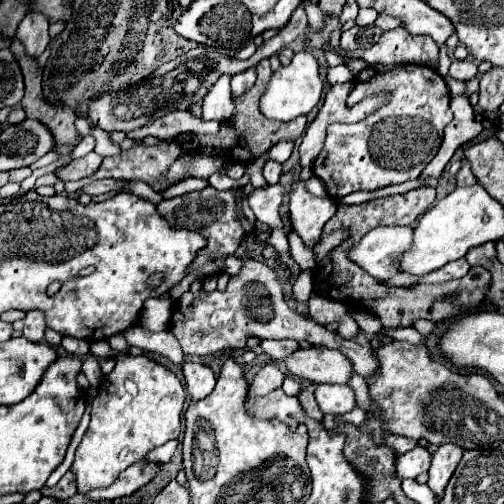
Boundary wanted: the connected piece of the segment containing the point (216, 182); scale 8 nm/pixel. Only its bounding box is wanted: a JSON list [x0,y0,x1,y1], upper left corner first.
[208,173,250,190]

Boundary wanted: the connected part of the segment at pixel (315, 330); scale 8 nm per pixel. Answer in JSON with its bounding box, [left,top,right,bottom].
[170,259,376,379]

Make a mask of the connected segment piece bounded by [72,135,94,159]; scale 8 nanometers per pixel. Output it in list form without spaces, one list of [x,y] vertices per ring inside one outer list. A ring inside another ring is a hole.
[[[86,135],[86,137],[82,139],[82,143],[78,143],[78,147],[72,151],[72,157],[74,157],[74,159],[76,159],[76,157],[84,157],[84,155],[88,155],[92,149],[94,149],[94,137]]]

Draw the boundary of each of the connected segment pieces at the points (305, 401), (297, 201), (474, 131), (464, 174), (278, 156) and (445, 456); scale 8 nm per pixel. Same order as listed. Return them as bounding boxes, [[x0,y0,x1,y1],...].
[[298,383,324,421],[290,181,338,247],[422,95,484,177],[456,161,476,187],[268,141,294,163],[428,443,464,503]]

